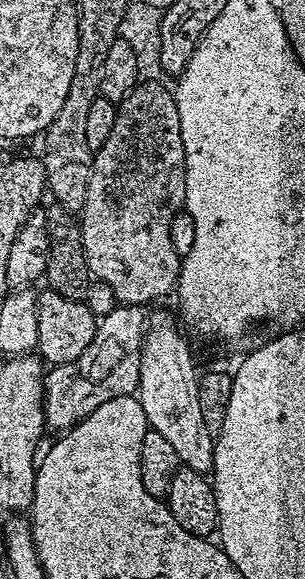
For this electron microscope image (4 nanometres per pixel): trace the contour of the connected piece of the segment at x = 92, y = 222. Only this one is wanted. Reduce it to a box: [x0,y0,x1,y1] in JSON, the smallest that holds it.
[79,81,185,307]

